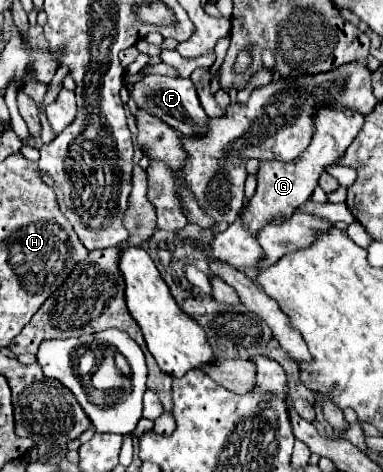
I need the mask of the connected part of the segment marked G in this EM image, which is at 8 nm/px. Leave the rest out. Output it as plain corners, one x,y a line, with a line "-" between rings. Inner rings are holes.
317,106
317,112
313,116
313,140
307,146
307,150
293,162
277,162
277,160
259,160
259,172
257,172
257,192
247,204
247,212
243,216
245,226
249,232
257,234
261,226
265,226
275,216
289,218
293,210
307,202
319,182
319,176
323,174
327,164
337,164
337,160
343,156
347,146
353,142
353,138
359,134
361,126
365,122
365,116
351,108
337,108
337,106

